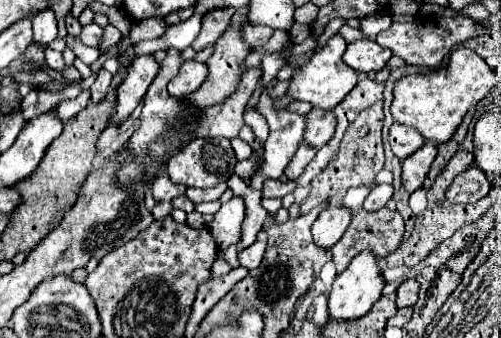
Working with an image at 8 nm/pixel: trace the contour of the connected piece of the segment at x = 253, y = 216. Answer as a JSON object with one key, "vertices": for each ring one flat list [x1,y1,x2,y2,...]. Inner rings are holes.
{"vertices":[[233,174,226,182,234,195,240,195,245,202,246,218,243,220,243,230,241,230,241,242,239,250,251,246,257,240,257,232,263,228,263,222,267,218,267,210,261,206,261,191,251,189,241,178]]}

